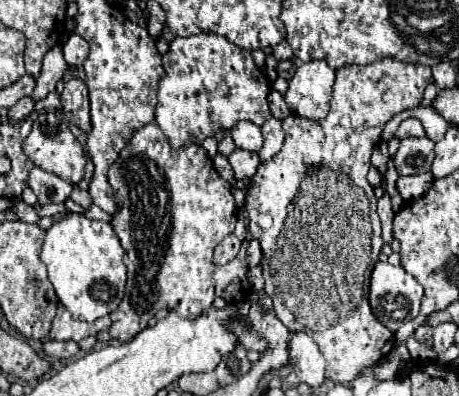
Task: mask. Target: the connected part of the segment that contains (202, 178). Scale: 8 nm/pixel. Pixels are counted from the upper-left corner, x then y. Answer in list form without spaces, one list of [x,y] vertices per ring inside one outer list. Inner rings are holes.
[[[147,124],[133,134],[119,158],[111,164],[107,178],[119,206],[119,212],[113,216],[113,230],[125,250],[123,262],[127,266],[127,290],[119,308],[111,314],[111,338],[121,342],[133,340],[133,336],[147,328],[151,314],[155,316],[161,309],[175,310],[191,320],[203,316],[215,300],[213,250],[235,230],[237,222],[237,206],[229,182],[217,174],[211,158],[199,144],[173,150],[157,124]]]

